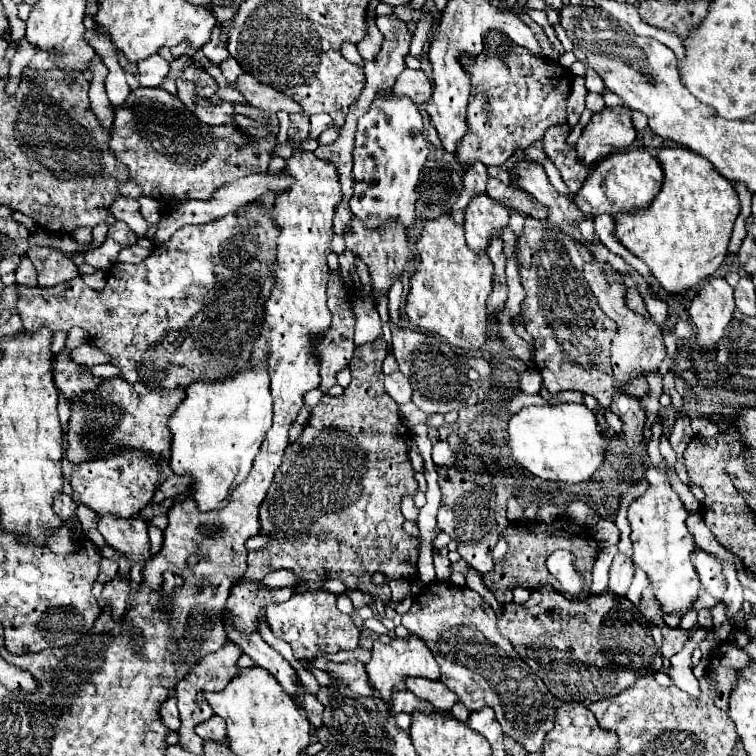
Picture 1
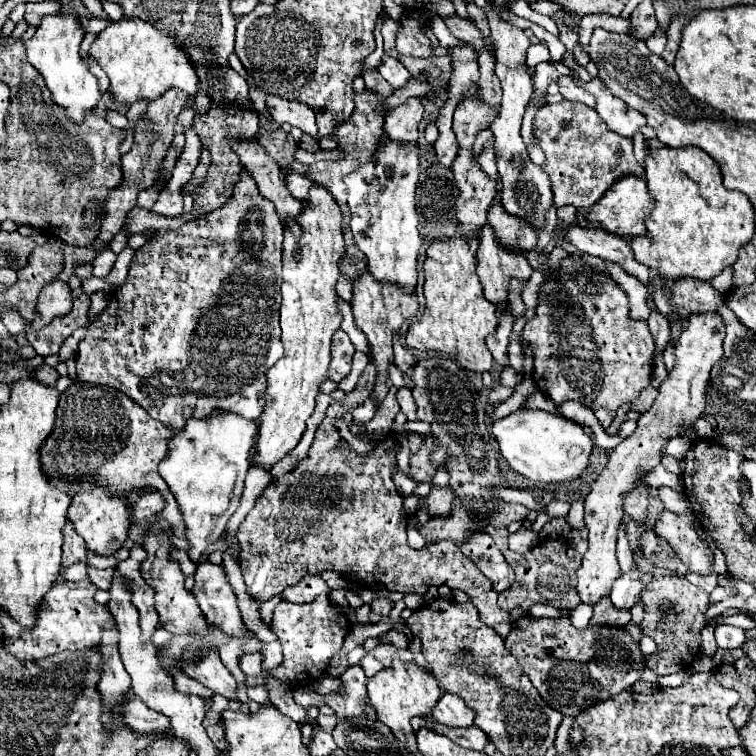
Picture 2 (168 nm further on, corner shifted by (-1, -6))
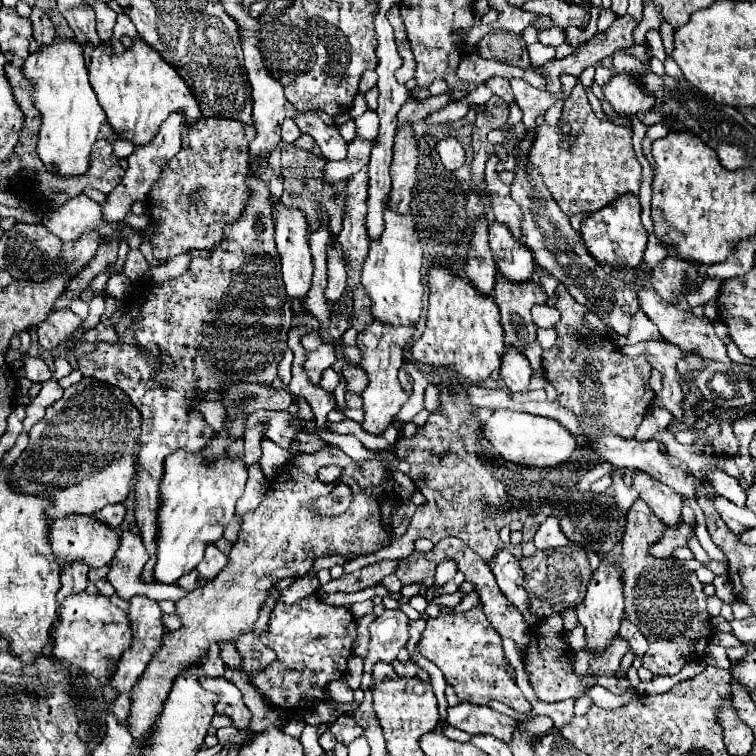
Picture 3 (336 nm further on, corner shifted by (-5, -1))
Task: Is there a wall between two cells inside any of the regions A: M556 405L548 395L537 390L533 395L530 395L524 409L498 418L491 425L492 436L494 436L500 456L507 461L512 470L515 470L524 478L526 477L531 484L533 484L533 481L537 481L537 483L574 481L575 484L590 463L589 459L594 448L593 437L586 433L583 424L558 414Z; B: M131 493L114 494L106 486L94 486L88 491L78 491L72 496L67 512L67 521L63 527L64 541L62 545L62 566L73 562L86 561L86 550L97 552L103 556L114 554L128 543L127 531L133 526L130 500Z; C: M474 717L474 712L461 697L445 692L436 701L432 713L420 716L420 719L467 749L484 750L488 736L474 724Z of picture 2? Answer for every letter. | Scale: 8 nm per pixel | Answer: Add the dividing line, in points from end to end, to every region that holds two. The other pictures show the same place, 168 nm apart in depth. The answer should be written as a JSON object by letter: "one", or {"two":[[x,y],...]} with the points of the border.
{"A":{"two":[[525,408],[539,408],[557,414]]},"B":{"two":[[68,520],[72,523],[74,530],[84,540],[87,549]]},"C":{"two":[[430,714],[448,726],[468,726],[473,724]]}}

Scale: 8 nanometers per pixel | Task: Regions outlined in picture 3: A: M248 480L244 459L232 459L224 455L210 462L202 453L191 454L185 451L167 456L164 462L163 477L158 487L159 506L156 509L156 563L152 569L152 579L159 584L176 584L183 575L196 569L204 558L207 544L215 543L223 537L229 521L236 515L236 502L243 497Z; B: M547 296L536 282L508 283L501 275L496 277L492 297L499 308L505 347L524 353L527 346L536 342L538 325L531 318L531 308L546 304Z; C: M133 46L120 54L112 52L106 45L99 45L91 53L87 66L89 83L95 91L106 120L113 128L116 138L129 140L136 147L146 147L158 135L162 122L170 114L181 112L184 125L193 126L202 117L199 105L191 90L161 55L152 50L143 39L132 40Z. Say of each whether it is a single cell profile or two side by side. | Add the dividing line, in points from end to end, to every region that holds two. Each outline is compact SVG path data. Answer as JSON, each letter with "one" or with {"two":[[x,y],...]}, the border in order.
{"A":"one","B":"one","C":"one"}

